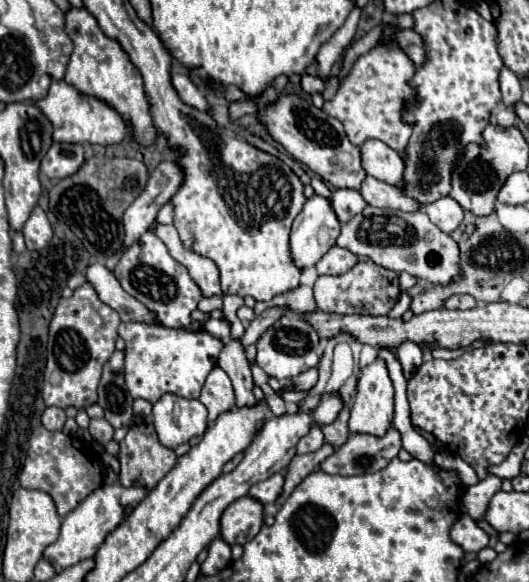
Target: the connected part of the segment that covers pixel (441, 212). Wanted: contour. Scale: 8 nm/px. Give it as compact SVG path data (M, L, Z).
M441 197L425 205L425 213L443 233L453 233L463 221L463 207L451 197Z

